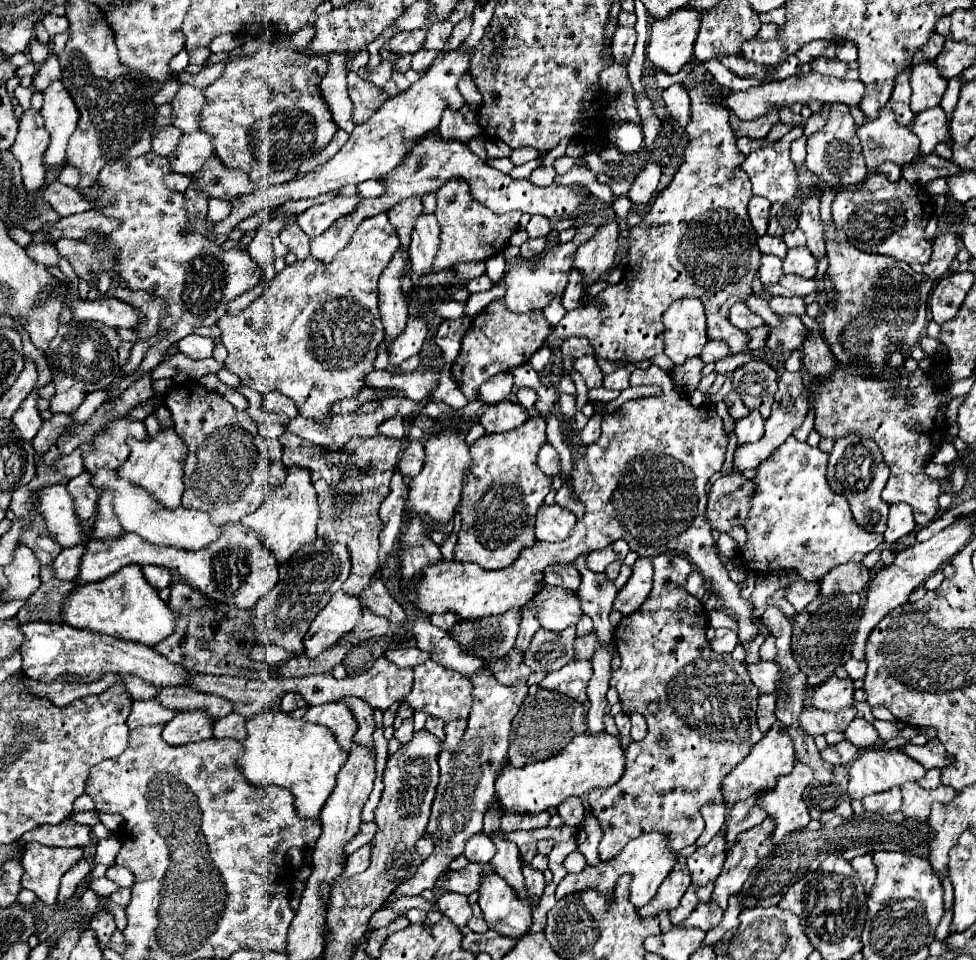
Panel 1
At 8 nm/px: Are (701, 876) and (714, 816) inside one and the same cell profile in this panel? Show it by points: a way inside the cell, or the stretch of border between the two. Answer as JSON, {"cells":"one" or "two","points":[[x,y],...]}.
{"cells":"two","points":[[697,848],[703,847],[706,843],[709,843],[709,840],[712,840],[717,834],[724,831]]}

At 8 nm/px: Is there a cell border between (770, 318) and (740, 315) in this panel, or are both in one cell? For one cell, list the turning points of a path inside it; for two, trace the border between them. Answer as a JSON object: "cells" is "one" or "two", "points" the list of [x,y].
{"cells":"two","points":[[744,302],[750,308],[750,311],[752,311],[752,313],[755,313],[756,315],[758,315],[758,317],[761,317],[764,320],[764,324]]}

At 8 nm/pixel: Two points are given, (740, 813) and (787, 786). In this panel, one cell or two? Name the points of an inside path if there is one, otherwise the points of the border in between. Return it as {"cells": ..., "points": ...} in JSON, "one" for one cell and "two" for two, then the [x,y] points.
{"cells":"two","points":[[768,816],[766,811],[764,811],[764,809],[757,805],[757,801],[762,796],[765,796],[771,790]]}

